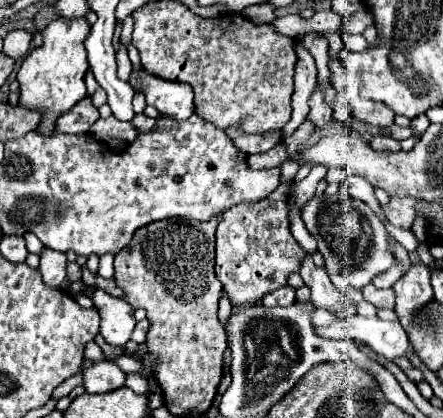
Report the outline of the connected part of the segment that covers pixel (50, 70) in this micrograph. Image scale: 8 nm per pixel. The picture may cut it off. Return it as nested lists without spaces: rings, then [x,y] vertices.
[[[55,20],[43,30],[43,46],[29,52],[23,60],[17,80],[21,84],[19,104],[29,110],[41,112],[41,122],[37,132],[43,136],[51,136],[55,132],[55,122],[61,114],[69,112],[77,102],[87,96],[85,90],[85,72],[89,70],[87,52],[85,52],[85,36],[89,34],[89,22],[81,20]]]

